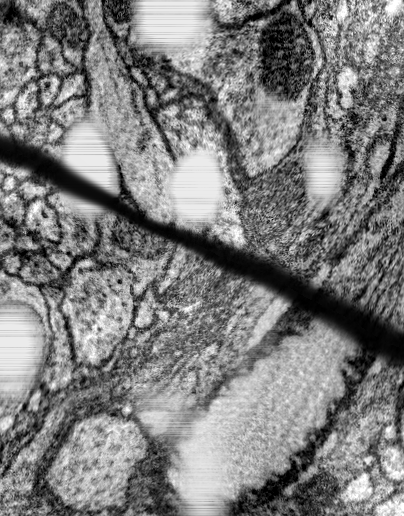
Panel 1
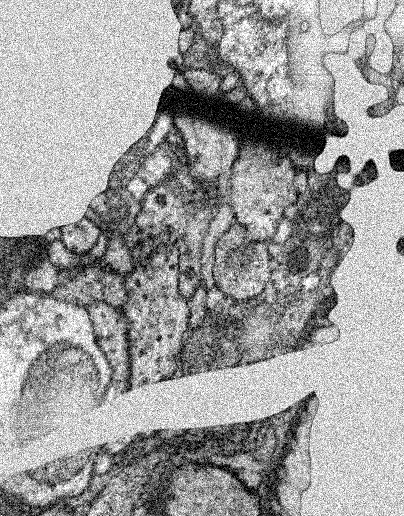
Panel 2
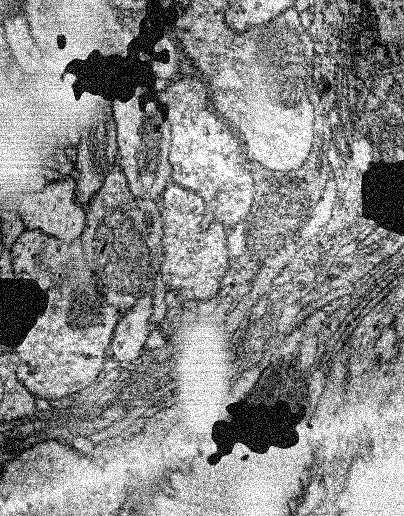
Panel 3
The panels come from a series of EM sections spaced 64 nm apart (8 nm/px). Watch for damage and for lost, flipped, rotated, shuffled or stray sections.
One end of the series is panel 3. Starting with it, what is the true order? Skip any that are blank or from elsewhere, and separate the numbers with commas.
3, 1, 2

